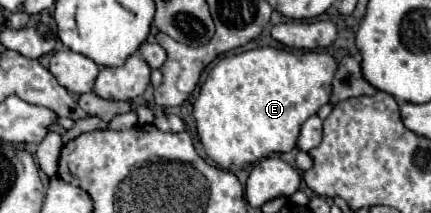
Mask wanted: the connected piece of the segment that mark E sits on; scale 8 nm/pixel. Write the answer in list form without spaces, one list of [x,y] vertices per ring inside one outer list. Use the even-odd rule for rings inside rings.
[[[271,46],[224,57],[210,70],[194,102],[194,118],[206,154],[222,168],[246,168],[272,152],[290,152],[296,146],[300,126],[330,100],[336,60],[322,51],[288,50]]]

